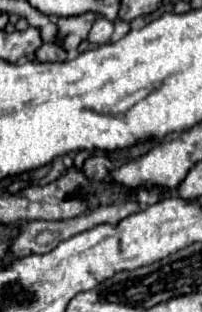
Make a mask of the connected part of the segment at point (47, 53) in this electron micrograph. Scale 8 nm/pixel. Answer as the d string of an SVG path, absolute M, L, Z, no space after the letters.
M43 43L43 47L39 47L35 55L37 55L37 61L67 61L69 57L69 53L57 43Z

